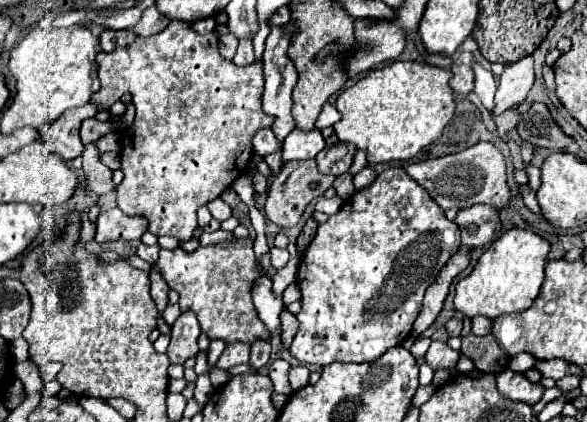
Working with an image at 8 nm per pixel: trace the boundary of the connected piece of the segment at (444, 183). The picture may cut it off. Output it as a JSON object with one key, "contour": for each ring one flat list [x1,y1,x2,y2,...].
{"contour":[[479,142,463,152,423,160,417,164,403,166,405,172,423,186,429,196,443,208,469,208,475,204,491,204,495,208,503,208,511,200,511,192,507,186,505,174,505,158,491,142]]}

